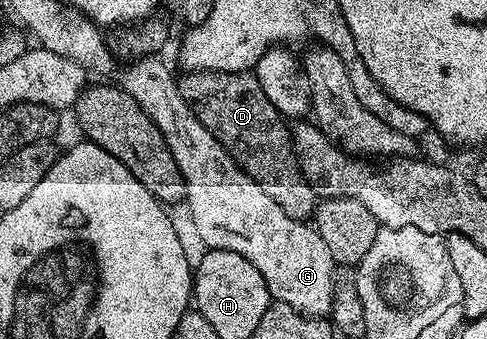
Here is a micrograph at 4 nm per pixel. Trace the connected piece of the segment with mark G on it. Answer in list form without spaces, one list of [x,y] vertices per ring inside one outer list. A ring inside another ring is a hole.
[[[158,56],[142,57],[131,61],[130,66],[122,74],[120,85],[128,91],[144,108],[144,112],[160,128],[172,156],[182,173],[182,179],[186,185],[184,206],[190,209],[190,222],[198,233],[198,238],[203,242],[203,247],[211,250],[231,250],[244,260],[256,264],[256,272],[264,276],[264,284],[268,284],[268,292],[275,302],[283,302],[296,312],[307,314],[310,318],[326,318],[332,304],[332,292],[334,291],[334,272],[336,263],[332,260],[332,252],[328,252],[324,240],[318,235],[313,225],[296,220],[260,188],[248,175],[243,174],[242,169],[235,164],[232,156],[223,146],[218,143],[216,136],[196,120],[190,105],[180,96],[176,74],[173,74]]]

